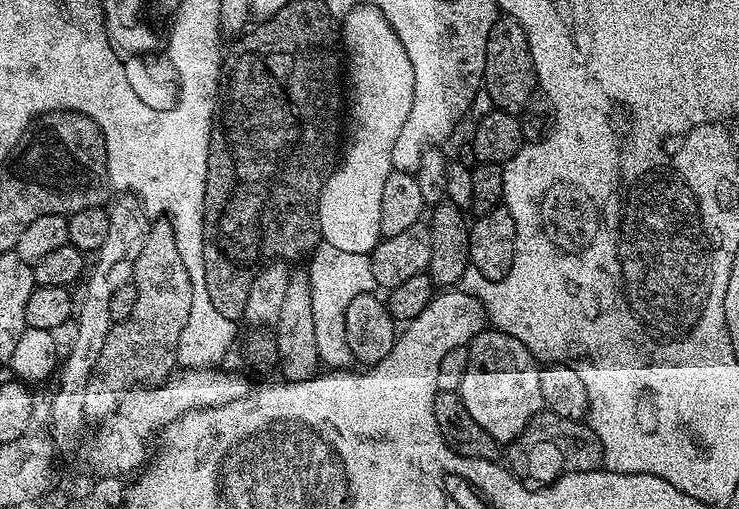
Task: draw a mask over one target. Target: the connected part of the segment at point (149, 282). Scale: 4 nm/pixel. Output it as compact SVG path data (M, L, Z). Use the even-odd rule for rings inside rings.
M160 218L151 221L146 242L133 264L130 282L138 290L138 302L134 302L134 314L130 314L130 318L113 323L97 365L90 374L84 412L89 421L107 420L129 392L141 386L163 384L177 367L176 348L190 318L192 291L171 223Z

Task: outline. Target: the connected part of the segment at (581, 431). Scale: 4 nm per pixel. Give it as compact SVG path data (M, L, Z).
M547 410L541 411L539 416L533 418L526 430L515 436L506 448L507 467L519 479L525 482L537 480L535 483L540 486L550 484L566 474L595 472L603 462L602 442L598 442L592 427L578 420L562 418Z

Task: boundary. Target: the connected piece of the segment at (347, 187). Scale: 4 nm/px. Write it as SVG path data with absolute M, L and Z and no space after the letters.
M377 8L364 9L349 16L347 36L355 105L351 147L339 157L335 170L328 175L328 180L322 186L317 202L316 223L319 239L323 243L335 246L338 250L346 250L349 254L367 256L382 239L382 189L386 178L394 170L394 142L398 142L398 134L402 134L406 118L410 118L410 106L414 106L414 66L410 66L406 50Z

